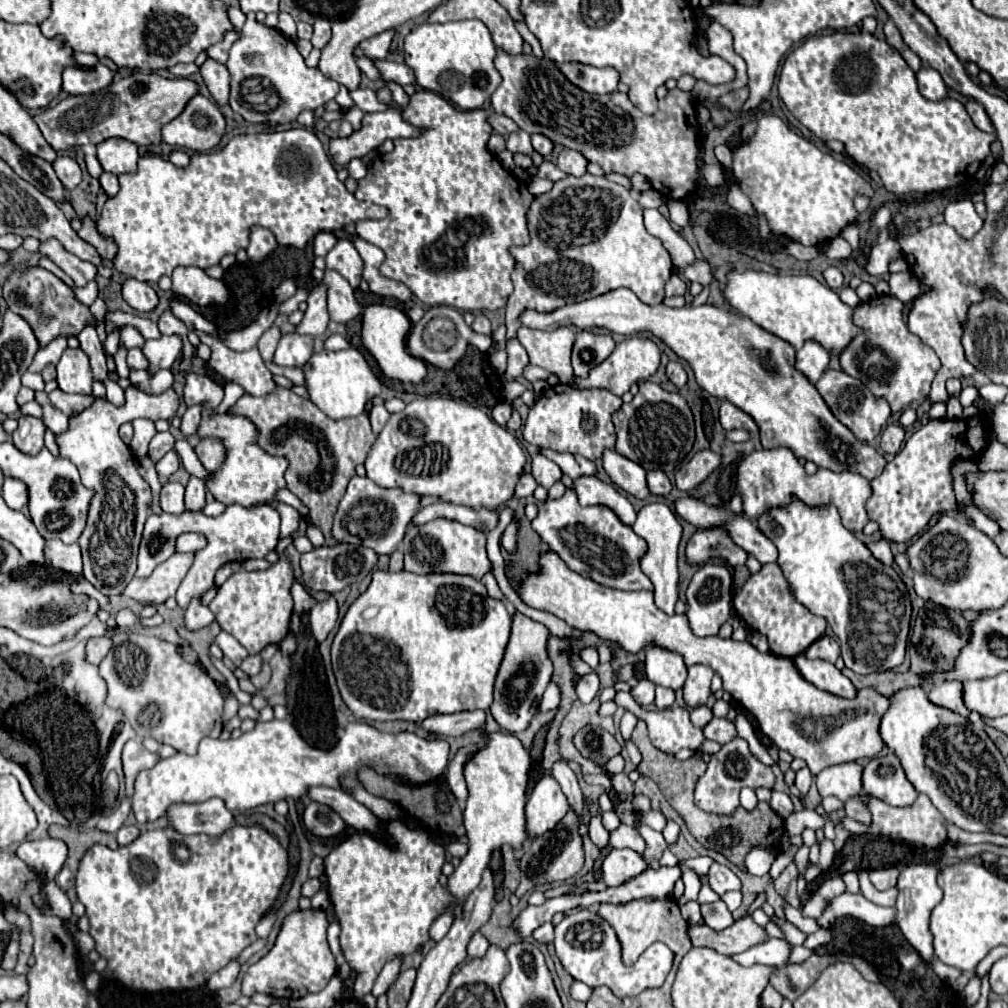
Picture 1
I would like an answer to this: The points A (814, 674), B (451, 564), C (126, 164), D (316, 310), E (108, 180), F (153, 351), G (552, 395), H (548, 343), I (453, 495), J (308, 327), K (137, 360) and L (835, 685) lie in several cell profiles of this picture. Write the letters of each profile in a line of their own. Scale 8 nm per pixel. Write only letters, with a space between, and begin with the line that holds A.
A L
B
C
D J
E
F
G
H
I
K

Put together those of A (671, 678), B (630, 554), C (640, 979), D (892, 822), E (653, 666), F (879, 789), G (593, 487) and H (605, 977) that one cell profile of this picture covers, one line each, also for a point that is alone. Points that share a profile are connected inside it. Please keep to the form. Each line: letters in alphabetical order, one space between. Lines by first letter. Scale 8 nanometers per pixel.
A E
B
C H
D
F
G

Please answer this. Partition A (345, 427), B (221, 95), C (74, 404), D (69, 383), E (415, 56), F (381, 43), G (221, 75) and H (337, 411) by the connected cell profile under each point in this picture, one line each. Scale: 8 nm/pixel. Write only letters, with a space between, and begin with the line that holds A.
A
B G
C
D
E
F
H

